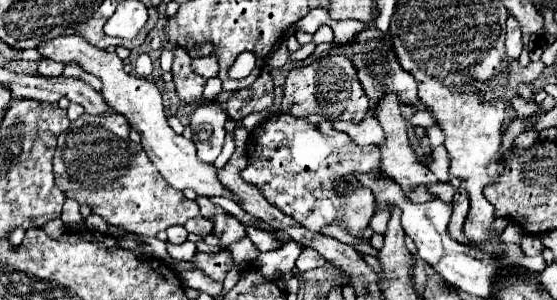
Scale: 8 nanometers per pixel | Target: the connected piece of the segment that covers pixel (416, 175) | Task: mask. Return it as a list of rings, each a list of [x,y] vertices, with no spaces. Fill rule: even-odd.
[[[385,97],[385,101],[379,101],[379,105],[373,107],[373,111],[375,111],[375,117],[379,119],[379,123],[385,131],[385,143],[379,145],[383,175],[387,179],[391,179],[393,183],[397,183],[403,189],[405,197],[409,197],[409,193],[419,183],[437,183],[437,177],[429,171],[427,165],[419,163],[415,149],[411,147],[411,141],[409,141],[409,135],[407,135],[407,121],[403,119],[403,115],[399,111],[399,101],[395,101],[395,97]]]

